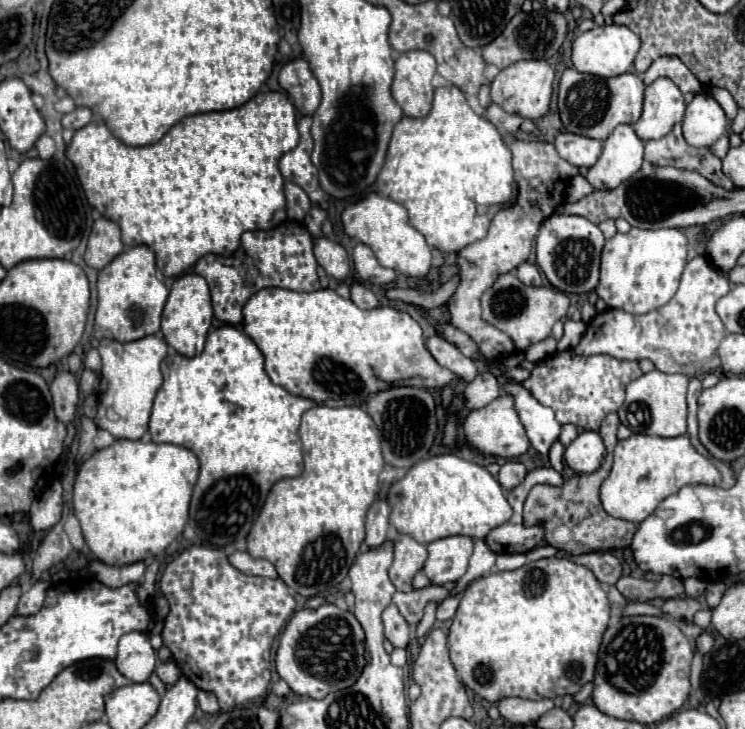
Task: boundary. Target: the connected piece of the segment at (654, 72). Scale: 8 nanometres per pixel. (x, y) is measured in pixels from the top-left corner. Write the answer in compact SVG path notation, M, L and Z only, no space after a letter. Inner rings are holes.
M662 56L644 72L644 84L652 84L658 78L670 78L684 94L686 92L702 92L702 84L694 78L694 74L674 56Z

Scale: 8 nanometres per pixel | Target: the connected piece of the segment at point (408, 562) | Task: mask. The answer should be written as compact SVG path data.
M398 534L394 538L394 564L390 566L390 580L400 592L412 592L412 578L424 568L428 550L410 536Z

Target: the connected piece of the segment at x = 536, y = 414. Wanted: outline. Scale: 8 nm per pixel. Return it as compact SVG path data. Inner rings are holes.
M488 364L488 366L498 376L498 380L502 380L506 392L510 392L516 398L514 406L516 406L516 412L518 412L524 428L526 428L530 444L542 456L546 456L550 446L552 446L552 442L558 440L558 434L560 434L560 424L554 418L554 410L542 406L520 384L510 382L506 376L502 376L502 372L498 372L496 364Z

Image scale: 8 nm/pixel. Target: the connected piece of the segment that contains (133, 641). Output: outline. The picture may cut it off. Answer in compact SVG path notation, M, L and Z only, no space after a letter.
M130 632L120 638L116 668L132 682L146 682L156 664L156 652L150 646L148 634Z

